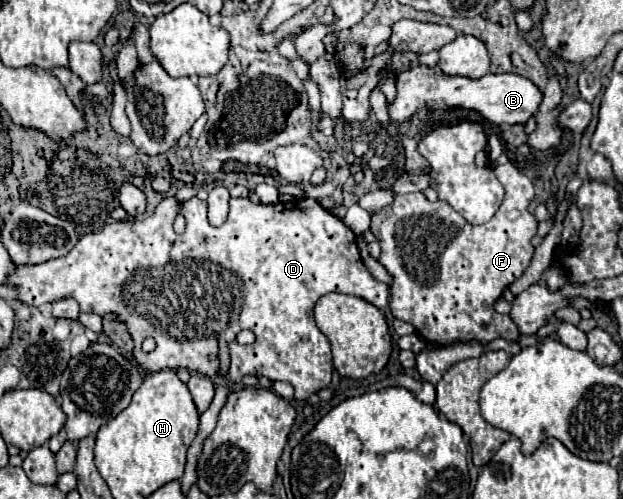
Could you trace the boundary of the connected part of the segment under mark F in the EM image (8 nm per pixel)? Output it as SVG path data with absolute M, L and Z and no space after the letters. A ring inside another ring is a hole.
M511 162L495 166L495 172L505 188L505 200L487 224L473 226L457 212L453 212L453 208L449 208L449 204L445 204L443 200L429 202L421 192L397 194L395 202L389 208L383 208L371 218L371 232L381 244L379 262L393 276L389 296L391 312L395 318L413 324L417 328L417 334L425 342L447 346L453 342L477 340L487 344L495 338L515 342L519 336L513 320L509 320L509 316L505 314L497 314L493 310L493 304L501 298L503 290L527 270L533 258L531 238L537 234L537 218L529 212L529 204L535 192L533 182Z

